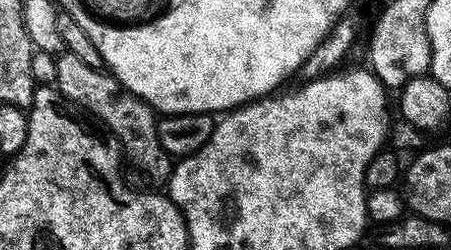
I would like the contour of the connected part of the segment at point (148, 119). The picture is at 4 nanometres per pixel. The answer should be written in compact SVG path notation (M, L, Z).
M64 50L57 56L55 77L55 86L61 94L66 95L78 107L84 107L121 142L124 158L128 162L130 159L143 174L150 175L155 182L161 185L168 184L169 178L173 175L175 159L167 153L167 149L163 149L163 144L159 141L158 112L144 103L138 95L129 92L114 75L109 74L108 70L86 65L70 51Z

